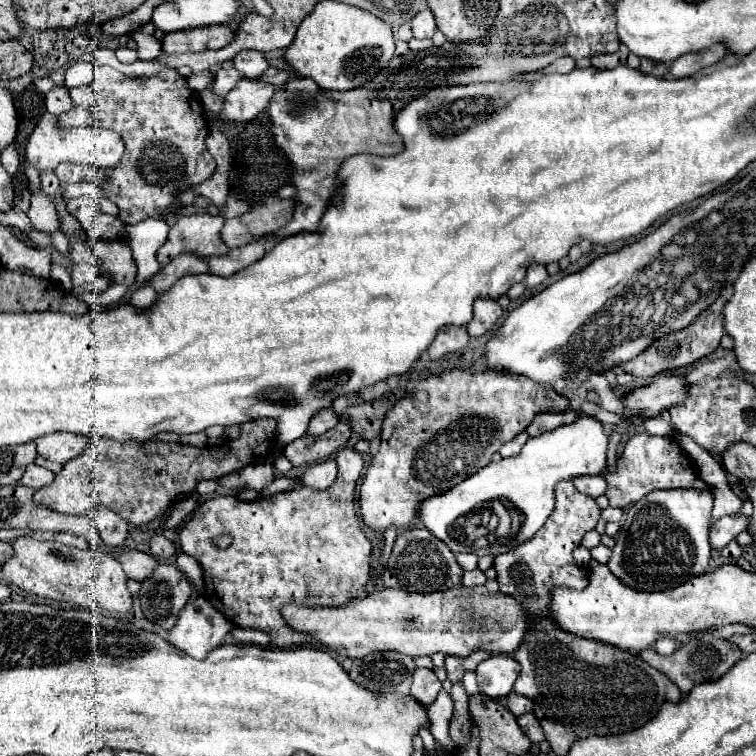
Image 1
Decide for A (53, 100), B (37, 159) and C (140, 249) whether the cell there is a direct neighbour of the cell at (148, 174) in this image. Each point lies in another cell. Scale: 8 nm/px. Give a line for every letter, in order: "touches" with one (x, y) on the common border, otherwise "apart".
A: touches (71, 102)
B: touches (87, 126)
C: touches (145, 217)

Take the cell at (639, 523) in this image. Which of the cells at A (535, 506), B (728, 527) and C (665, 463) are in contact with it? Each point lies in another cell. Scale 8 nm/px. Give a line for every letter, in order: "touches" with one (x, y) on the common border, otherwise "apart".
A: apart
B: touches (709, 537)
C: touches (665, 489)

